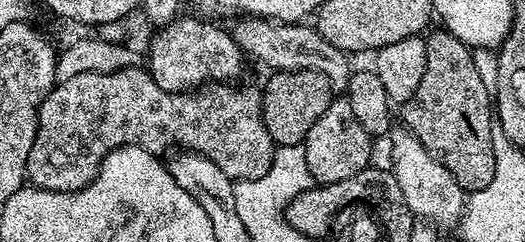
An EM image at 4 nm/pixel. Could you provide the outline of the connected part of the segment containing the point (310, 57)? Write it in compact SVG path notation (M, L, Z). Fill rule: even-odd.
M242 17L232 27L232 34L239 47L247 56L259 59L264 66L270 67L271 72L276 71L315 71L338 89L345 88L350 80L352 66L351 56L345 51L336 49L318 32L317 26L300 23L276 23L273 19L260 19L257 17Z

